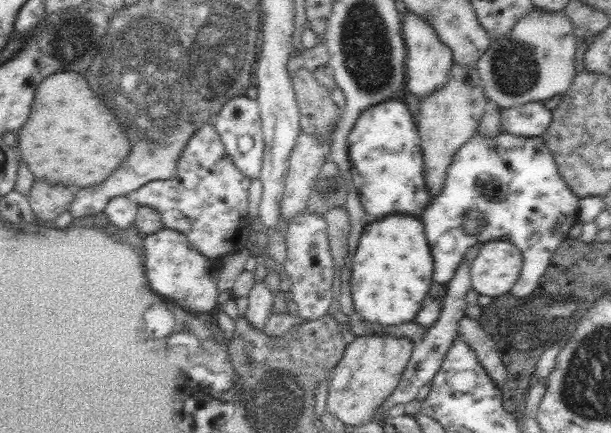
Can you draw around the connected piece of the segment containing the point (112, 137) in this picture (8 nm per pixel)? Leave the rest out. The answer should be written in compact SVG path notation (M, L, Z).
M57 72L46 77L37 88L25 125L16 135L19 158L27 164L29 171L33 171L35 179L49 181L50 185L59 182L77 189L97 187L131 151L125 131L105 103L91 91L83 75Z

